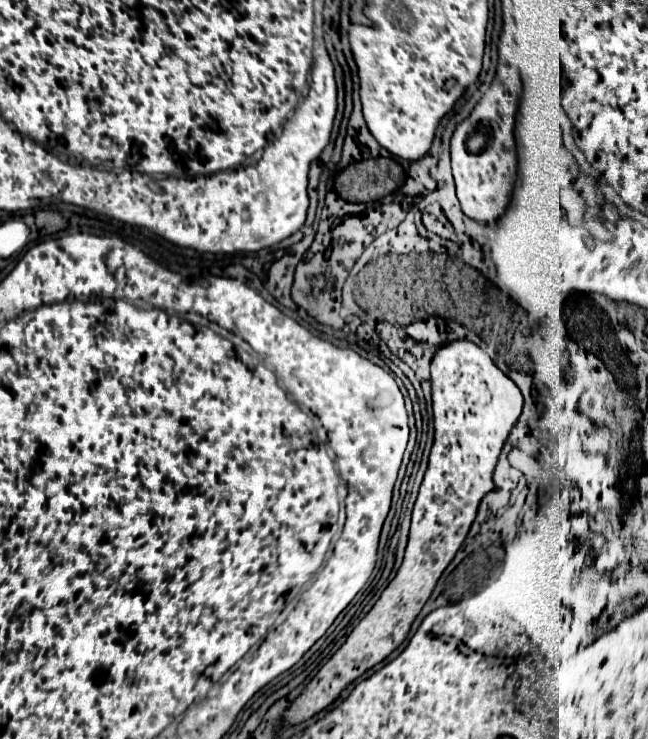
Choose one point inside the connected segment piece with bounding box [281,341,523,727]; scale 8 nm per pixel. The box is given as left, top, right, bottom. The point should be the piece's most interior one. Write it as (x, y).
(475, 405)

